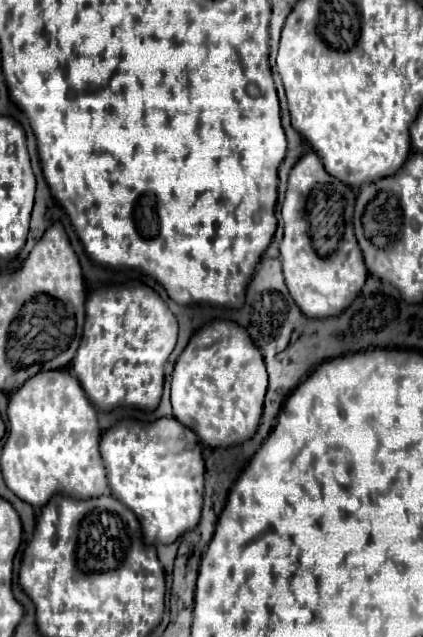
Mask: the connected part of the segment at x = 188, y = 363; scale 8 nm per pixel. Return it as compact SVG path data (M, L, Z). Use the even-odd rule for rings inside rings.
M217 320L201 328L179 356L171 380L173 416L189 426L209 448L241 444L257 432L267 392L267 372L261 352L245 328Z

